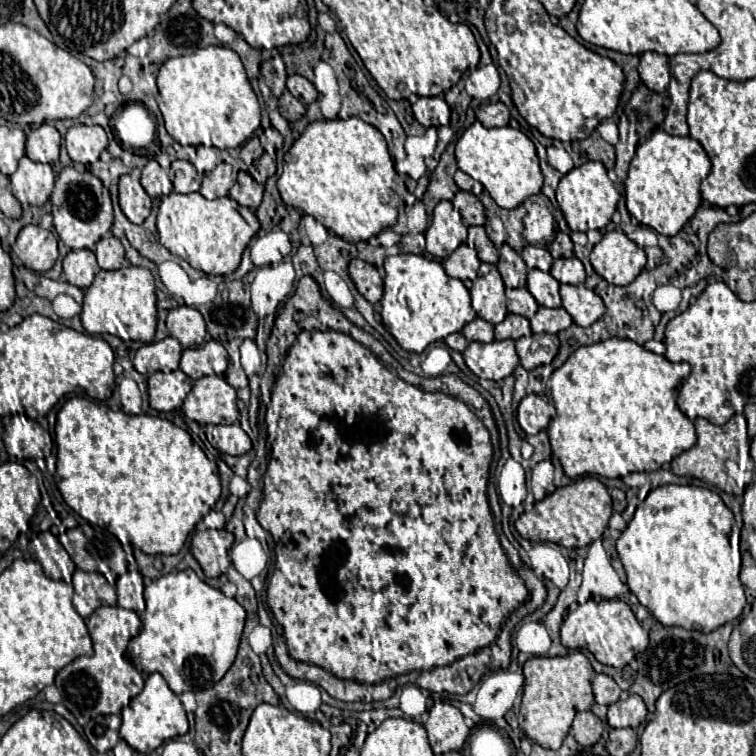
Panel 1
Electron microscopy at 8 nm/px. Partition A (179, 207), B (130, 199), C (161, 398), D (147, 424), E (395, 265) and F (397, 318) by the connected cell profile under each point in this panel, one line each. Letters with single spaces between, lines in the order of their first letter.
A
B
C
D
E F

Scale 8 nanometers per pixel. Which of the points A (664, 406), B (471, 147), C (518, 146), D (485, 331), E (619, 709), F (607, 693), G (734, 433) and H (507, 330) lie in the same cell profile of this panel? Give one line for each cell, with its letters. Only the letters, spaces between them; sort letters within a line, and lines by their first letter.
A
B C
D
E
F
G
H

